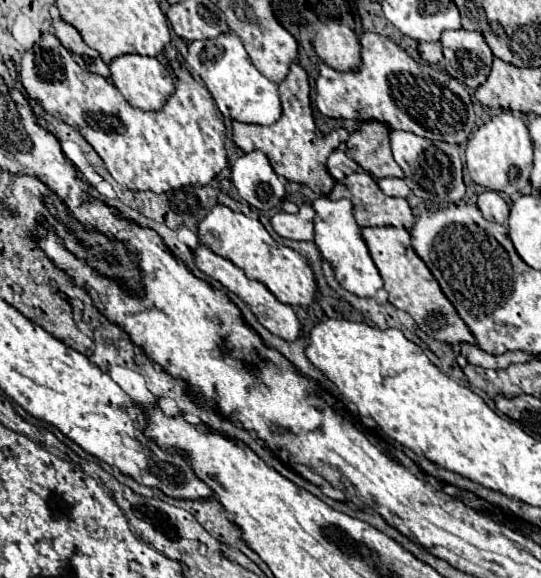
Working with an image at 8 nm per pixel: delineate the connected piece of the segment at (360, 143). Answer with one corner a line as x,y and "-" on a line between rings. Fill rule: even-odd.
367,122
347,140
347,156
373,178
403,178
403,170
393,160
389,144
391,128
381,122

